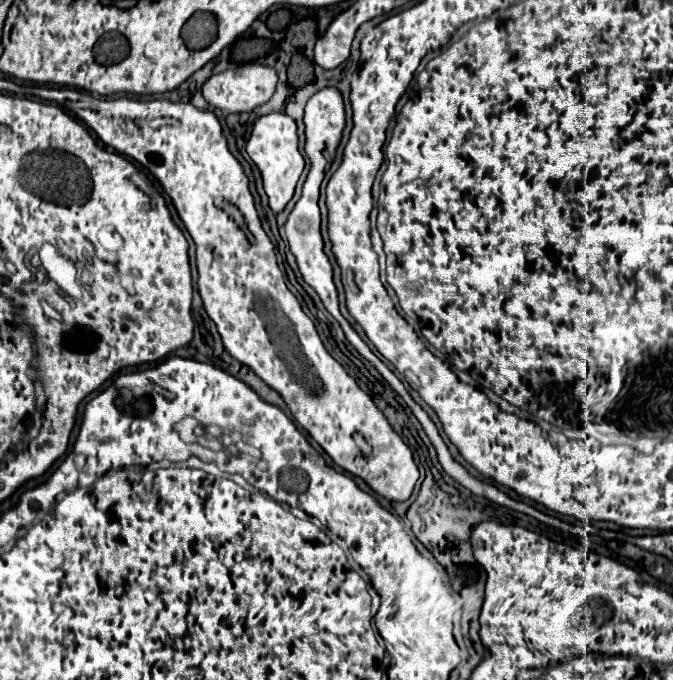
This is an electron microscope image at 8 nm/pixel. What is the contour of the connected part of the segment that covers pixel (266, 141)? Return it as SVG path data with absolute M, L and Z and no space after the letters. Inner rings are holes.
M273 112L267 116L261 116L251 132L251 138L247 142L247 154L255 162L255 166L261 172L265 194L269 196L269 206L273 212L281 212L285 204L291 200L295 184L303 172L305 160L297 146L297 124L293 118L281 112Z

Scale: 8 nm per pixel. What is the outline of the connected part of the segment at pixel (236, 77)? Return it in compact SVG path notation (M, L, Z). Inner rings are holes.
M245 64L235 70L225 70L221 74L211 76L203 84L203 98L207 100L209 106L219 108L223 114L241 114L241 112L251 112L253 108L265 104L277 86L277 72L269 66L261 64Z

